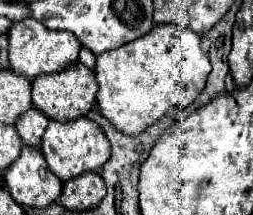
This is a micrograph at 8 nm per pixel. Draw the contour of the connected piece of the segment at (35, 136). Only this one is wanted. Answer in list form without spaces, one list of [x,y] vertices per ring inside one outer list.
[[[32,107],[16,121],[16,131],[18,131],[20,139],[24,141],[24,145],[40,149],[46,125],[48,125],[48,119],[38,109]]]

